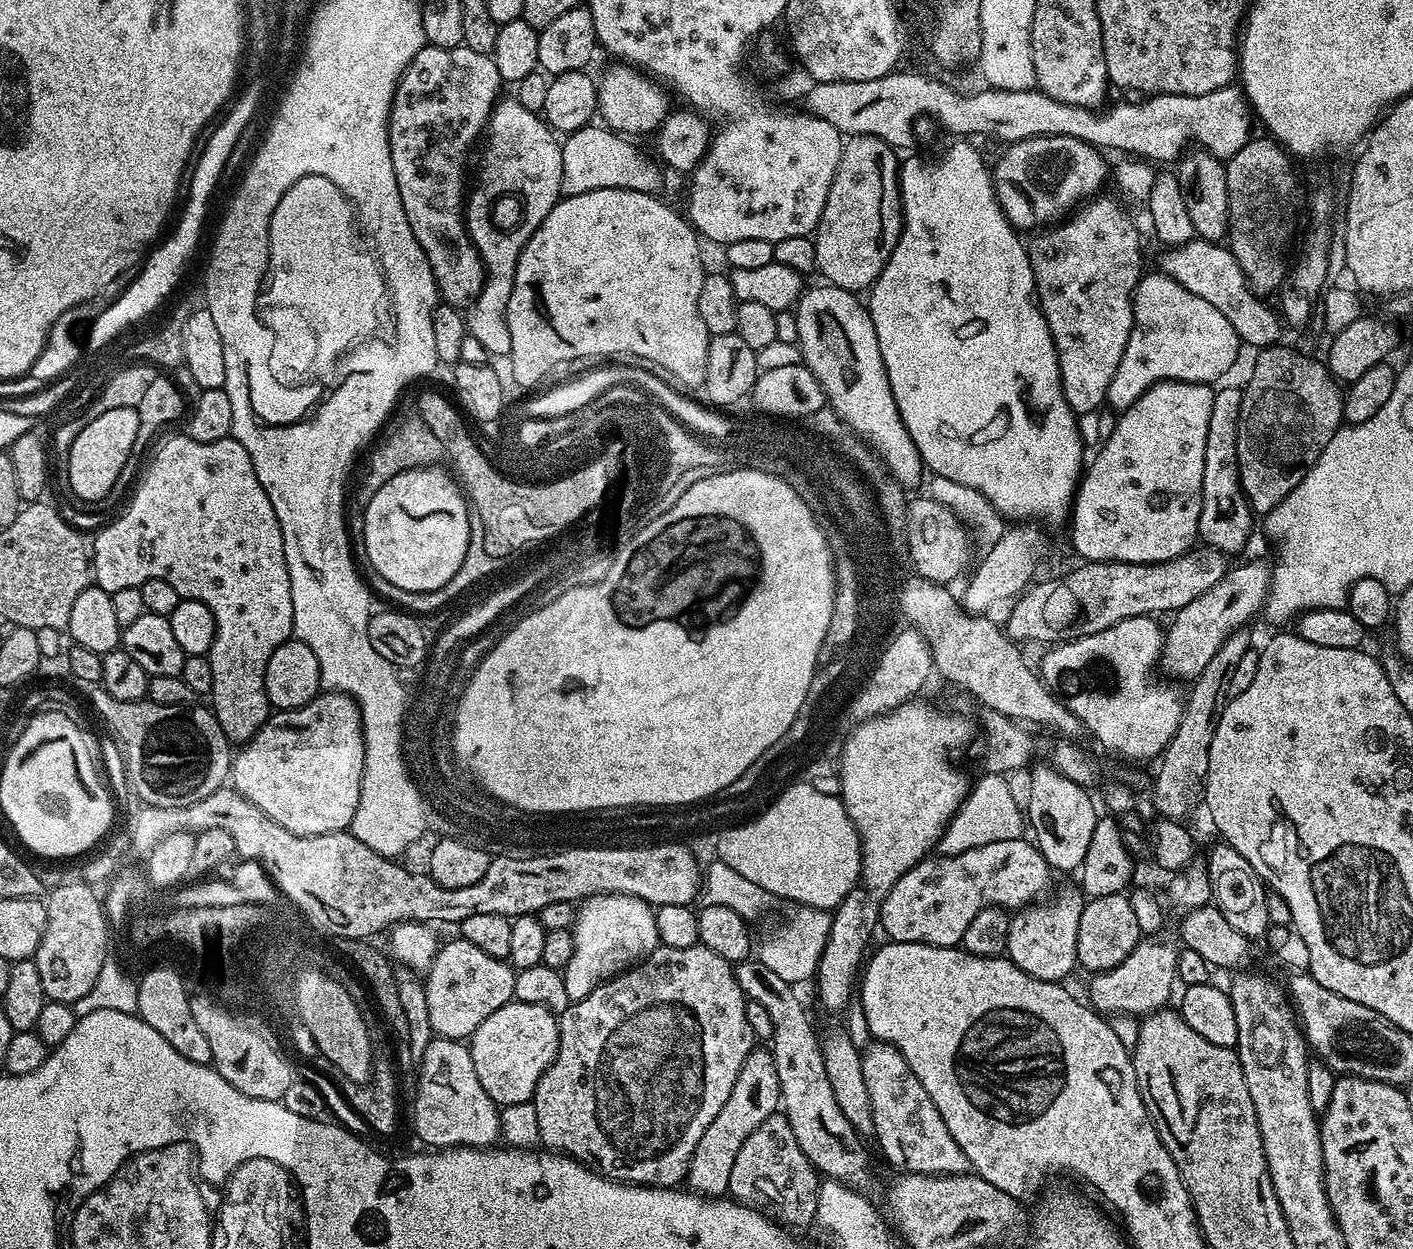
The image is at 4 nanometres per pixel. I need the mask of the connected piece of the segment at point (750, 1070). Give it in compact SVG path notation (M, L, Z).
M754 1050L742 1062L742 1070L738 1070L738 1078L734 1082L734 1090L730 1098L726 1098L726 1106L718 1110L714 1122L706 1126L706 1134L698 1138L698 1146L688 1163L686 1184L698 1196L720 1198L727 1193L730 1182L730 1170L734 1170L734 1158L738 1158L738 1150L742 1150L742 1142L766 1122L766 1118L777 1115L781 1107L781 1095L778 1070L771 1051Z

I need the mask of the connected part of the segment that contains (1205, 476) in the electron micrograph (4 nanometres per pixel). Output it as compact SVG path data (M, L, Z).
M1239 387L1219 389L1214 398L1214 410L1210 410L1210 426L1206 426L1206 462L1202 466L1202 514L1199 539L1207 547L1233 554L1248 544L1252 532L1254 513L1240 485L1240 467L1236 443L1238 442L1238 418L1242 410L1243 391Z

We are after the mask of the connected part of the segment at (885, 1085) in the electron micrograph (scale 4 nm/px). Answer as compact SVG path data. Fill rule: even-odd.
M869 1043L862 1052L862 1078L866 1078L866 1090L870 1094L870 1110L874 1110L874 1140L880 1143L885 1158L900 1168L896 1170L904 1174L921 1172L942 1176L958 1176L969 1171L962 1146L950 1138L950 1130L946 1130L946 1122L942 1122L942 1114L938 1114L930 1094L926 1094L926 1086L914 1078L914 1070L910 1070L906 1058L902 1058L897 1048L892 1044Z

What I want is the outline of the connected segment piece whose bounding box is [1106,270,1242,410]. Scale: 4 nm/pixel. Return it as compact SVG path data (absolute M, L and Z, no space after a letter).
M1159 270L1141 275L1140 281L1132 291L1132 329L1126 342L1126 350L1122 354L1122 362L1118 370L1114 370L1114 378L1110 378L1110 390L1106 401L1107 407L1123 410L1138 402L1138 398L1150 386L1162 383L1163 380L1181 380L1191 384L1212 384L1220 380L1228 371L1237 367L1236 359L1240 356L1242 345L1240 336L1226 322L1222 310L1210 306L1206 298L1198 298L1198 294L1190 294L1186 286L1174 282L1167 274Z

